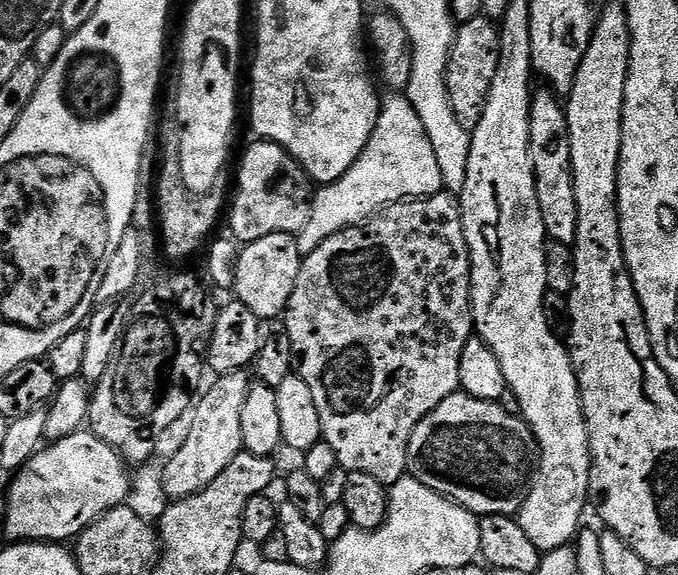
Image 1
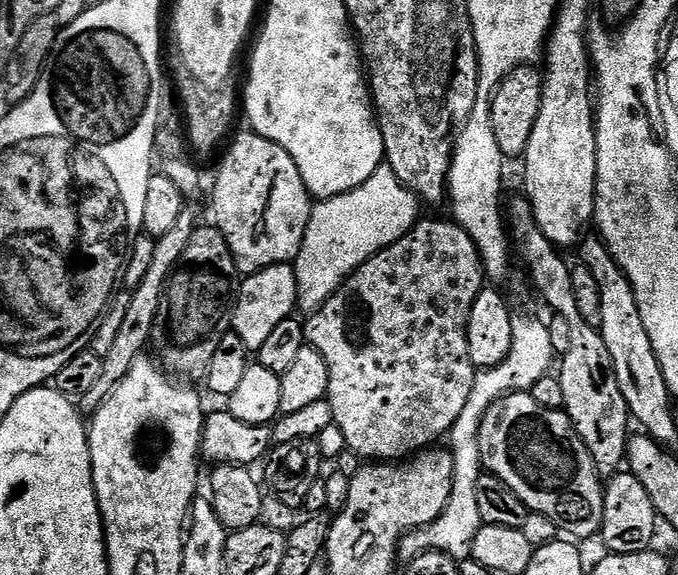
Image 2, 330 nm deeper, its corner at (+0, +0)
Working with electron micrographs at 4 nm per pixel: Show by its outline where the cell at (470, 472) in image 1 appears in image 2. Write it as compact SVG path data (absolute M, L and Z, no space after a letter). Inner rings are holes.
M512 392L488 407L480 422L479 436L479 463L491 475L497 476L527 506L529 513L550 518L550 522L554 522L561 533L569 532L564 534L577 536L572 537L577 541L587 536L595 537L599 533L604 517L605 485L583 439L576 433L564 410L544 408L528 392Z

